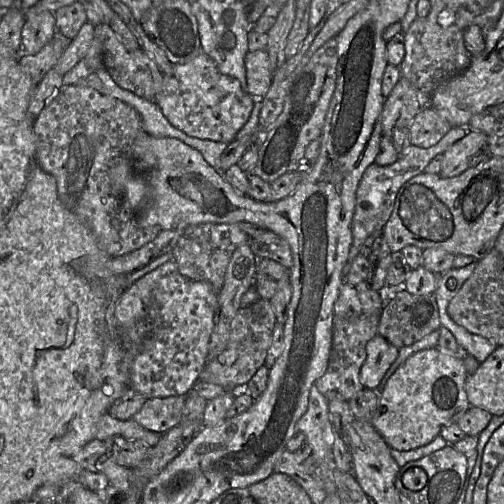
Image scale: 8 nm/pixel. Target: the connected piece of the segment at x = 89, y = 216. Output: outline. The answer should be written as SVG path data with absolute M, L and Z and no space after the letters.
M62 85L57 96L34 121L37 164L55 178L62 204L88 226L99 248L109 257L130 253L152 241L161 232L158 226L142 227L135 214L126 210L121 199L112 191L109 174L112 161L121 156L129 158L131 146L141 132L140 115L132 106L93 88L77 85Z

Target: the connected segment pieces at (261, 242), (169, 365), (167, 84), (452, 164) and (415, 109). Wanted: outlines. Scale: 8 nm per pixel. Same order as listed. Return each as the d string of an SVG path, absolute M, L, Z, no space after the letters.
M263 230L250 238L250 247L258 259L272 259L287 269L290 269L293 264L288 242L272 231Z
M174 259L128 287L115 305L114 316L123 331L123 345L130 361L129 388L146 399L186 396L200 380L207 363L217 308L218 292L213 286L207 281L193 281L181 275Z
M204 52L188 63L174 64L172 74L164 75L163 89L157 95L156 103L169 122L187 135L227 145L247 123L254 105L252 96L241 87L240 82L236 78L222 74L215 62Z
M469 131L465 137L445 151L439 175L443 178L456 177L491 156L486 134L480 131Z
M401 76L388 97L381 113L382 136L391 137L397 128L409 129L421 107L415 88L408 79Z

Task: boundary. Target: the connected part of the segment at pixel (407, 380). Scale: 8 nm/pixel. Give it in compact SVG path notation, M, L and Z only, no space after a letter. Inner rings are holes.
M438 347L416 352L386 382L370 423L390 448L409 451L424 446L439 435L443 426L457 423L470 407L465 391L466 377L462 354L447 354Z

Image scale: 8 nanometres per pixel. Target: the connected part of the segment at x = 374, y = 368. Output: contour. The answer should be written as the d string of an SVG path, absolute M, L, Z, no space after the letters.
M380 335L366 344L366 359L361 366L359 379L364 388L375 390L398 357L399 349Z

